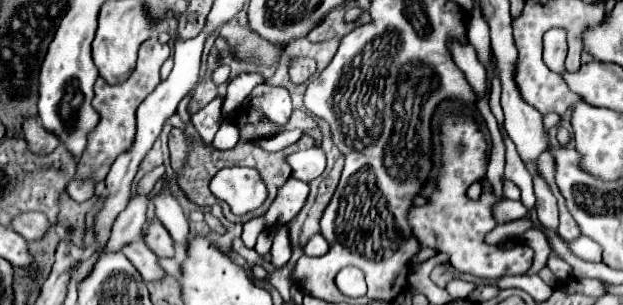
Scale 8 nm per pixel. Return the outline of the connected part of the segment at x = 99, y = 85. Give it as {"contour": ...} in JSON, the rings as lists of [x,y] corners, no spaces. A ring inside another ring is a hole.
{"contour":[[[149,37],[145,43],[141,43],[139,47],[139,59],[137,59],[137,67],[131,73],[131,77],[119,85],[107,85],[103,79],[97,79],[95,83],[95,97],[93,97],[93,107],[99,111],[101,119],[99,125],[95,127],[95,131],[91,131],[89,135],[89,145],[81,157],[79,163],[79,171],[77,177],[93,177],[95,181],[101,181],[107,177],[107,171],[111,169],[111,163],[123,153],[131,149],[131,143],[135,141],[135,111],[139,107],[139,103],[159,85],[159,69],[161,65],[167,61],[171,49],[165,43],[159,43],[157,37]]]}

